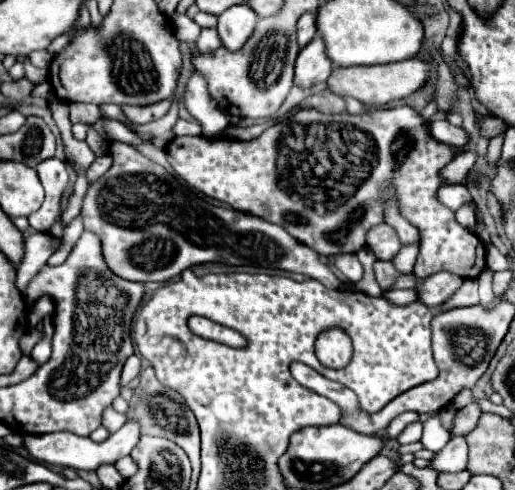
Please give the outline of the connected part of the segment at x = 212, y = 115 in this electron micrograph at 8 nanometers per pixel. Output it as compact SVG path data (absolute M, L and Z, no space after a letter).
M195 72L191 80L187 82L185 90L185 106L191 112L191 116L201 124L205 136L217 136L227 126L237 124L237 118L231 118L227 112L223 112L217 102L209 96L205 80Z

